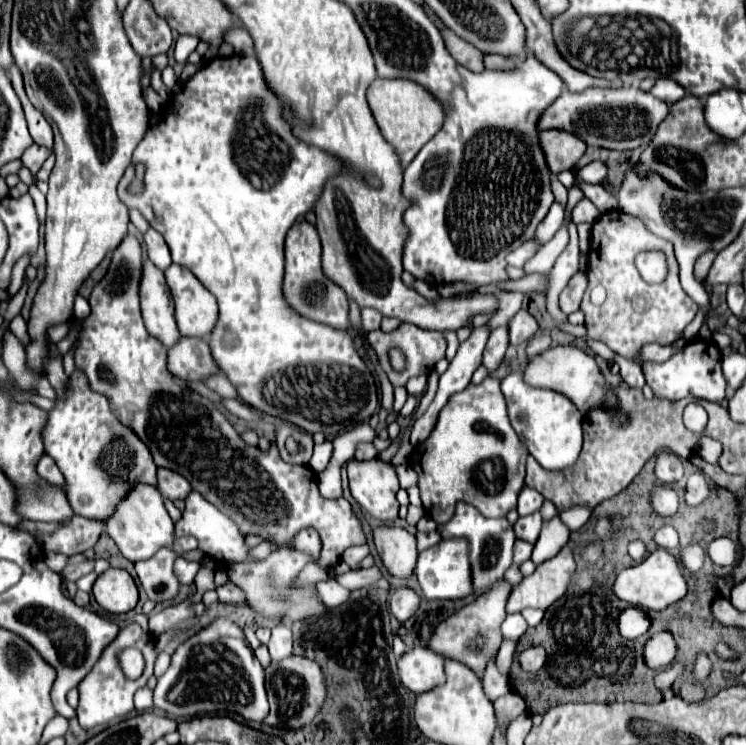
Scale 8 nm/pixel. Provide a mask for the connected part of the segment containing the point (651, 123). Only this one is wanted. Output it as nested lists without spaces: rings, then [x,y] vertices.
[[[619,85],[615,89],[587,89],[583,93],[563,91],[555,103],[545,109],[543,117],[539,117],[539,129],[561,129],[573,133],[587,145],[629,151],[647,145],[667,113],[667,103],[635,87]]]

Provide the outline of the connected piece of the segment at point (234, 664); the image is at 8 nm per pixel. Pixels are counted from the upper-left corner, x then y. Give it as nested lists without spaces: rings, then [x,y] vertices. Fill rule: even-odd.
[[[213,619],[175,649],[169,669],[159,677],[153,701],[155,709],[175,717],[237,713],[251,721],[263,721],[269,713],[263,667],[245,641],[241,627],[229,619]]]

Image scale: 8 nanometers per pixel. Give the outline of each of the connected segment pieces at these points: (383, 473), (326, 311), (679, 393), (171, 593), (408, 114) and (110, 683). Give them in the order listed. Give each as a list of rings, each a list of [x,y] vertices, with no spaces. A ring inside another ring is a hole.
[[[351,459],[347,463],[347,475],[351,495],[363,507],[363,511],[383,523],[397,519],[399,503],[395,493],[399,489],[399,481],[393,463],[385,463],[381,459]]]
[[[309,221],[295,223],[285,239],[285,281],[283,293],[287,303],[303,317],[329,325],[333,329],[349,327],[349,301],[341,287],[329,281],[321,271],[321,241],[315,225]]]
[[[693,339],[689,341],[679,353],[669,357],[663,363],[645,363],[643,373],[647,379],[647,385],[653,389],[653,393],[659,399],[669,399],[669,401],[679,401],[683,397],[693,395],[695,399],[705,399],[705,401],[723,401],[725,399],[725,379],[721,373],[721,351],[715,345],[715,341],[705,341],[705,339]]]
[[[159,549],[155,557],[149,557],[147,561],[135,563],[137,577],[149,595],[151,601],[163,603],[163,601],[173,601],[179,589],[177,577],[173,573],[173,561],[175,553],[171,549]]]
[[[375,79],[367,91],[369,107],[383,137],[397,149],[401,167],[407,167],[419,149],[441,129],[443,109],[427,89],[407,79]]]
[[[137,623],[127,625],[119,631],[119,635],[115,637],[115,641],[103,651],[103,655],[99,657],[99,661],[95,663],[95,667],[87,673],[87,677],[79,683],[79,707],[77,707],[77,717],[83,729],[93,729],[95,725],[103,725],[115,717],[123,717],[129,715],[135,707],[133,707],[133,695],[139,687],[143,687],[147,683],[147,679],[153,675],[153,663],[155,663],[157,651],[155,651],[155,639],[151,633],[145,633]],[[127,647],[145,647],[143,657],[145,657],[145,669],[143,675],[139,679],[127,679],[121,665],[119,665],[119,653]]]

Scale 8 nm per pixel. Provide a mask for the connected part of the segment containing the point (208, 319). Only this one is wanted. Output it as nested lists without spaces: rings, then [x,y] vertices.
[[[181,265],[167,267],[167,285],[175,303],[175,321],[181,335],[205,337],[217,323],[215,297]]]

